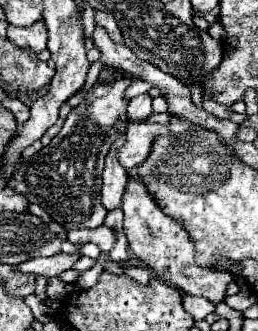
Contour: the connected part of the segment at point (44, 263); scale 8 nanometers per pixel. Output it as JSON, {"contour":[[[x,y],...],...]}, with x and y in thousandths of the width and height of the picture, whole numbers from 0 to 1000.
{"contour":[[[229,761],[229,767],[190,773],[190,779],[128,779],[128,785],[112,785],[112,792],[74,798],[66,810],[89,816],[97,828],[136,828],[136,834],[167,828],[167,834],[198,840],[198,834],[229,834],[229,828],[252,822],[252,816],[275,816],[283,798],[291,798],[306,779],[314,779],[306,761],[291,761],[291,767],[244,767],[244,761]]]}

